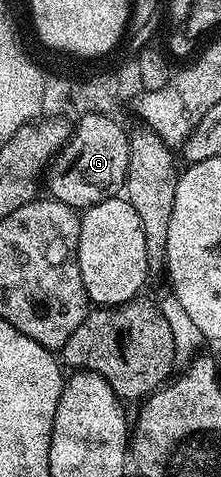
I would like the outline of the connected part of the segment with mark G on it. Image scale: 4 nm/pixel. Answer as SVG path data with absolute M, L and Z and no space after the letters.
M101 110L79 114L70 137L50 160L44 171L44 187L49 198L59 199L64 205L85 209L105 199L113 199L126 186L129 163L129 134L110 115Z

